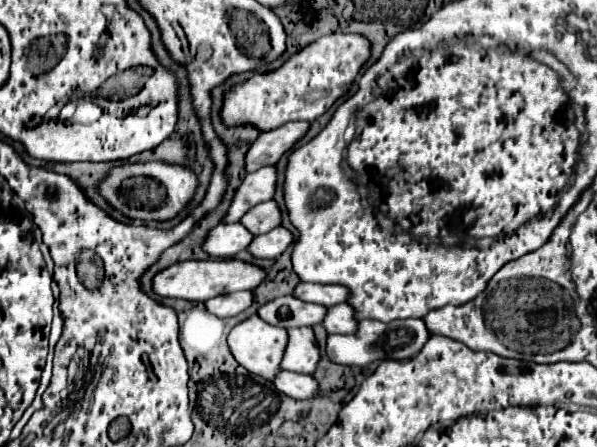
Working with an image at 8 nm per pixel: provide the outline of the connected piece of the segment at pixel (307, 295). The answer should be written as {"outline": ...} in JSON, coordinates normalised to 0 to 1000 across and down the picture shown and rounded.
{"outline":[[[501,633],[491,651],[494,664],[501,664],[504,673],[518,673],[518,678],[534,678],[544,687],[558,687],[568,678],[581,678],[581,660],[588,660],[588,651],[581,651],[581,642],[568,642],[568,638],[531,638],[531,633]]]}

